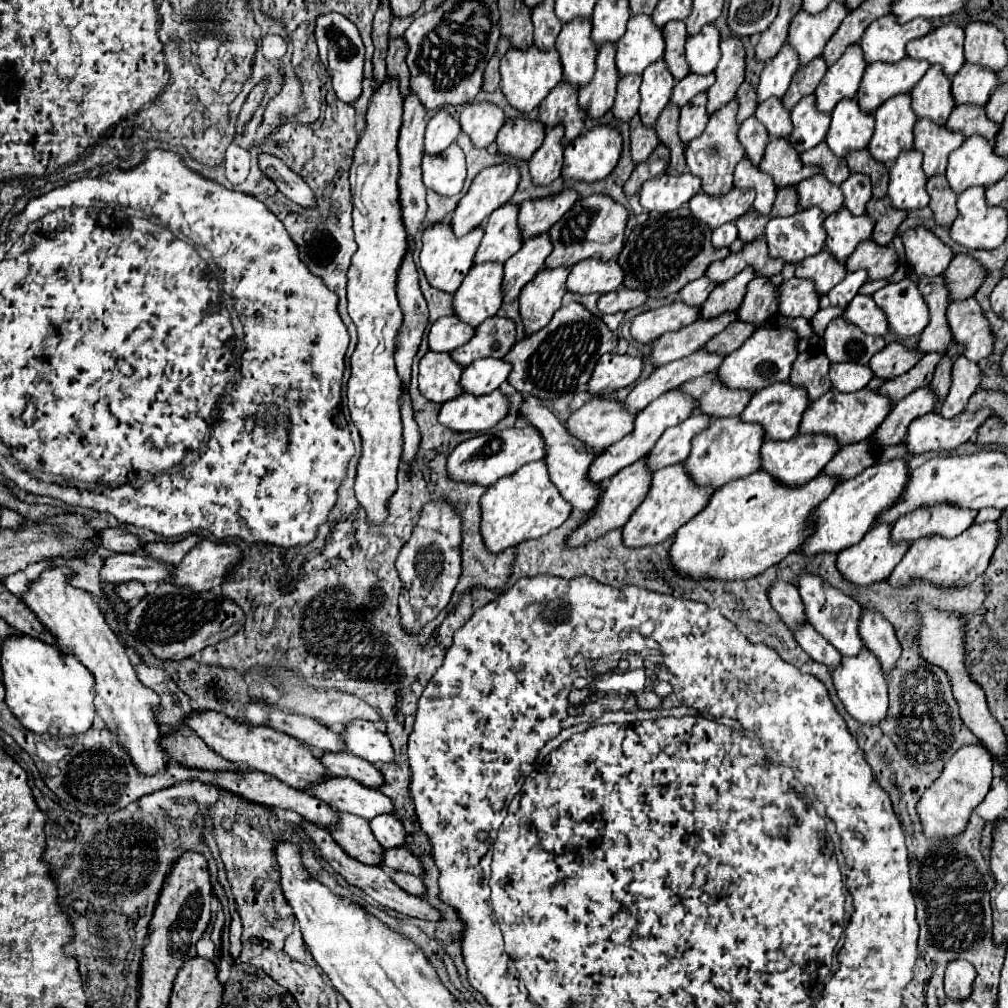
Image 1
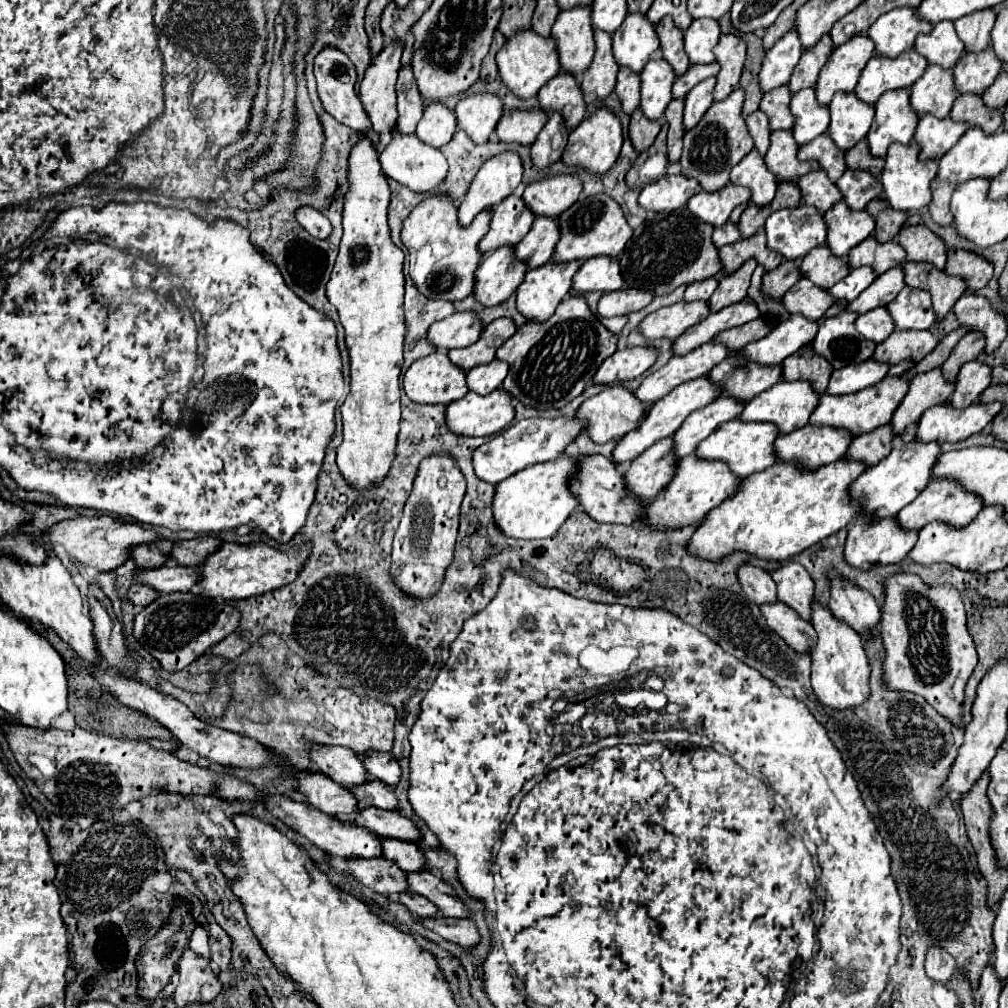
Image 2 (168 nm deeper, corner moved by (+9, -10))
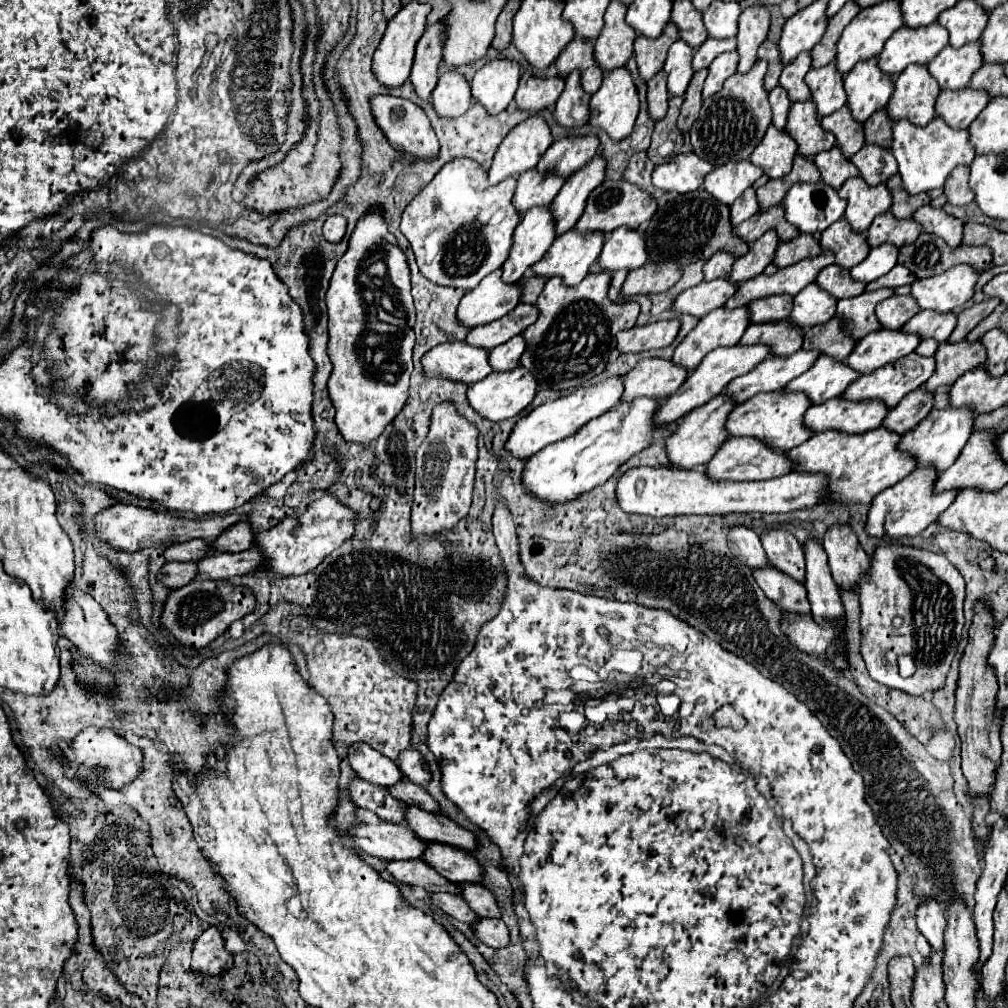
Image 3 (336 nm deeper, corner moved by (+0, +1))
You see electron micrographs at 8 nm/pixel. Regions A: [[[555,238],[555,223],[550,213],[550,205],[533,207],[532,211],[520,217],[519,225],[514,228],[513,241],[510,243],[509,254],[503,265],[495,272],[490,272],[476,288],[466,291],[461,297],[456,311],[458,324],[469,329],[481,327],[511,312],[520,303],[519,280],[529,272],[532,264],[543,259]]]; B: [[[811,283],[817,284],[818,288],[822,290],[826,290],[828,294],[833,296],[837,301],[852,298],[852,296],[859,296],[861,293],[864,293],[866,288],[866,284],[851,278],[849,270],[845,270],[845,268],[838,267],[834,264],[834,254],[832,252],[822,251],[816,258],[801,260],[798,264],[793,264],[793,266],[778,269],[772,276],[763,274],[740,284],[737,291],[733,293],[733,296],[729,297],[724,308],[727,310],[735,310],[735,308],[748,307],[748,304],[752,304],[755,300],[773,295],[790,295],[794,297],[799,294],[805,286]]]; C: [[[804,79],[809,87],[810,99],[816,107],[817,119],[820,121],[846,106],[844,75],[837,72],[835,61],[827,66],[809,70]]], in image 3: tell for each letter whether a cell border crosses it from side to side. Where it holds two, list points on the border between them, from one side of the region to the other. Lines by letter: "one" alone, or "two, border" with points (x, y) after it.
A: two, border (500, 267), (500, 277), (503, 281), (507, 283), (516, 282), (518, 284)
B: two, border (833, 264), (825, 265), (818, 272), (814, 282)
C: one

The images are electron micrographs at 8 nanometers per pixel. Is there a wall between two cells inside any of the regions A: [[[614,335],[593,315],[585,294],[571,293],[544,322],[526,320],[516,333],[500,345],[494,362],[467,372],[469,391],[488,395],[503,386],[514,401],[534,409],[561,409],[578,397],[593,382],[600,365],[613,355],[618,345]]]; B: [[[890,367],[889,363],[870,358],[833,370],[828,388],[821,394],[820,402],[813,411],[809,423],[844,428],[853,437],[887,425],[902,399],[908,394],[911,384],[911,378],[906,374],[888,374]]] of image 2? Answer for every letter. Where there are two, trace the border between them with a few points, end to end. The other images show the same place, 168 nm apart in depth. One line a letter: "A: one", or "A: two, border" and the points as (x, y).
A: two, border (495, 359), (500, 359), (508, 366), (502, 381), (503, 385)
B: two, border (887, 374), (878, 382), (855, 392), (837, 395), (825, 392)

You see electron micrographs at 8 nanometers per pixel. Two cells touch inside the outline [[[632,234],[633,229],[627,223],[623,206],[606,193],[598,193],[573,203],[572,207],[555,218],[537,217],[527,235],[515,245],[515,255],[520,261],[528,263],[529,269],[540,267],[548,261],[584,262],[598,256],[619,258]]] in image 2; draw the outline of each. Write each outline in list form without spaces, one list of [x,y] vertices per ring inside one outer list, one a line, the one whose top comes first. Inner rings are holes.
[[[606,193],[586,196],[584,201],[577,201],[572,207],[559,214],[560,240],[553,251],[551,261],[558,263],[584,262],[598,256],[619,258],[621,251],[633,234],[632,227],[627,223],[623,206],[612,200]]]
[[[559,216],[537,217],[527,235],[515,245],[515,255],[528,263],[529,269],[551,261],[557,240],[560,240]]]

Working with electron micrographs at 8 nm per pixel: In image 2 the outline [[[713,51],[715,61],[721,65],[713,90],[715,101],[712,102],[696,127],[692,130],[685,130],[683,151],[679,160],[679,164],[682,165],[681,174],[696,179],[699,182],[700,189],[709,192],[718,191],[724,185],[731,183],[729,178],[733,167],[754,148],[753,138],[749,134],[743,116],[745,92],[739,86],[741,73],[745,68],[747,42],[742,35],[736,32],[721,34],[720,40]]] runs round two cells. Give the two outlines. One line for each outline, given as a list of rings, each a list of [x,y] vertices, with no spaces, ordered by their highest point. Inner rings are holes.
[[[736,32],[721,34],[720,40],[713,49],[715,61],[721,65],[717,73],[713,97],[716,101],[726,99],[728,94],[739,87],[739,81],[747,56],[747,42]]]
[[[739,86],[726,99],[712,102],[696,127],[684,132],[683,151],[679,160],[681,174],[696,179],[703,191],[718,191],[731,183],[729,178],[733,167],[754,148],[753,138],[743,116],[744,100],[744,89]]]

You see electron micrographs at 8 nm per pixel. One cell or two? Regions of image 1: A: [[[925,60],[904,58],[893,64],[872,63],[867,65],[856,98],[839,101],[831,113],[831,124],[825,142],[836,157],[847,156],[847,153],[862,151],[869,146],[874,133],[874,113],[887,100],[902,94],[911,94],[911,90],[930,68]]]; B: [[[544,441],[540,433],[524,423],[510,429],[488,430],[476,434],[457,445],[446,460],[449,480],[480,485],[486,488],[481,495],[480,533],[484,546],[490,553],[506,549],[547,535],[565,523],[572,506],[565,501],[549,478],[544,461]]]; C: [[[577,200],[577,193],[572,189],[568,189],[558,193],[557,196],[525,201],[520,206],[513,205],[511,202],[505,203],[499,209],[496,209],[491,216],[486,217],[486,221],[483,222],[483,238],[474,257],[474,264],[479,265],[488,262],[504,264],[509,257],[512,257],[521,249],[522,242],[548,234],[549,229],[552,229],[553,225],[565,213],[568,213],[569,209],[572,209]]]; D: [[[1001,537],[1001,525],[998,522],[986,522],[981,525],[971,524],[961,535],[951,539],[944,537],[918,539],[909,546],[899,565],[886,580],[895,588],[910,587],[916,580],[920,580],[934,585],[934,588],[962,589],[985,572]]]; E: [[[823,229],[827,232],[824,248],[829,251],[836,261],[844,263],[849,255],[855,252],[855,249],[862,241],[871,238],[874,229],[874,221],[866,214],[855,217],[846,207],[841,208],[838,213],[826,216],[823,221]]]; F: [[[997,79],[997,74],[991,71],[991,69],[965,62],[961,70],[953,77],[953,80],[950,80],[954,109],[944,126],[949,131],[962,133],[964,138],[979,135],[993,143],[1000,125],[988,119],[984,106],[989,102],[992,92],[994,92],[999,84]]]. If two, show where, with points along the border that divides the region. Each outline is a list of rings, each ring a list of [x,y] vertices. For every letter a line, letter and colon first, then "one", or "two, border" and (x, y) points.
A: two, border (856, 98), (858, 106), (867, 114), (873, 115)
B: two, border (543, 460), (532, 460), (515, 472), (499, 478), (486, 488)
C: two, border (519, 206), (517, 226), (521, 242)
D: one
E: one
F: two, border (954, 106), (958, 104), (983, 106)

